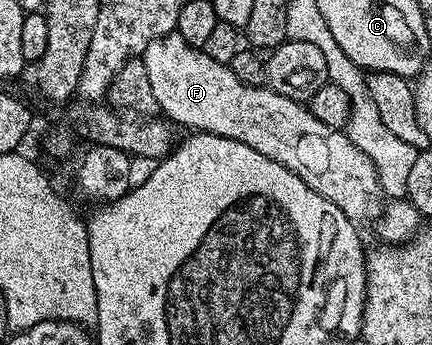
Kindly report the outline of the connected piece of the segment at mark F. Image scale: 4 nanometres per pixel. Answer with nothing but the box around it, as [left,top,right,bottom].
[143,31,383,223]

